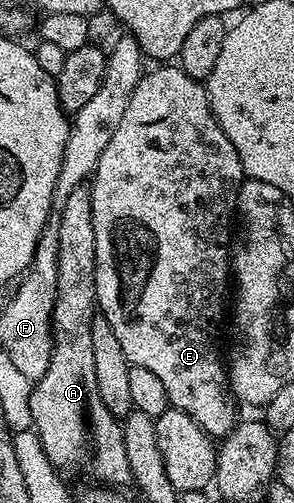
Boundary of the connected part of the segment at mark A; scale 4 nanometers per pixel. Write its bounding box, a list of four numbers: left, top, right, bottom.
[30,186,131,486]

